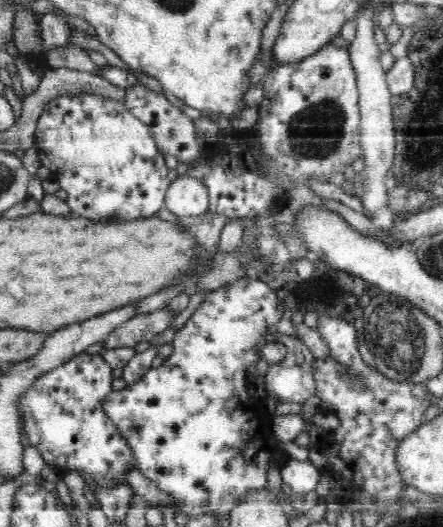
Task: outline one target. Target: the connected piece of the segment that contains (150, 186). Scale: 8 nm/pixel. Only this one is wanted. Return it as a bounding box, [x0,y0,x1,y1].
[35,93,172,220]

